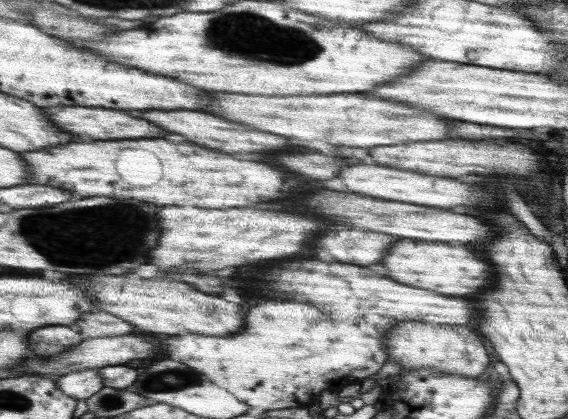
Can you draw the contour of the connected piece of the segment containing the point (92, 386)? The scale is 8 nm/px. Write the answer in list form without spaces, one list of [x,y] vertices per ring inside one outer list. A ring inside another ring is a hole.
[[[80,370],[64,374],[58,379],[57,384],[63,393],[73,396],[78,401],[96,394],[104,387],[104,380],[99,370]]]

